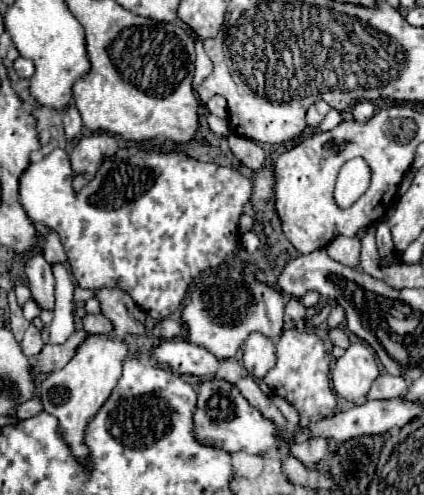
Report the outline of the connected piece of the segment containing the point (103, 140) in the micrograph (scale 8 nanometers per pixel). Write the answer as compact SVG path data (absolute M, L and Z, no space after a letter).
M95 132L83 136L71 152L71 166L75 172L73 190L77 192L87 186L93 180L93 174L97 174L97 166L101 166L107 156L113 156L117 148L117 140L111 134Z

